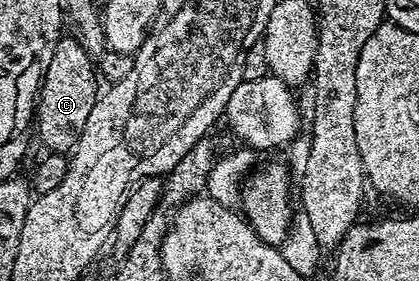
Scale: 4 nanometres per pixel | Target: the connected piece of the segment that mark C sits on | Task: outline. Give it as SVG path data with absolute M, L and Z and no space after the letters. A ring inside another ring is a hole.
M61 38L53 50L53 58L49 58L49 66L43 75L43 85L39 87L37 107L33 117L34 127L39 128L39 140L51 154L67 154L81 138L81 130L85 130L85 121L89 113L99 101L101 87L97 75L96 61L85 51L78 40Z

